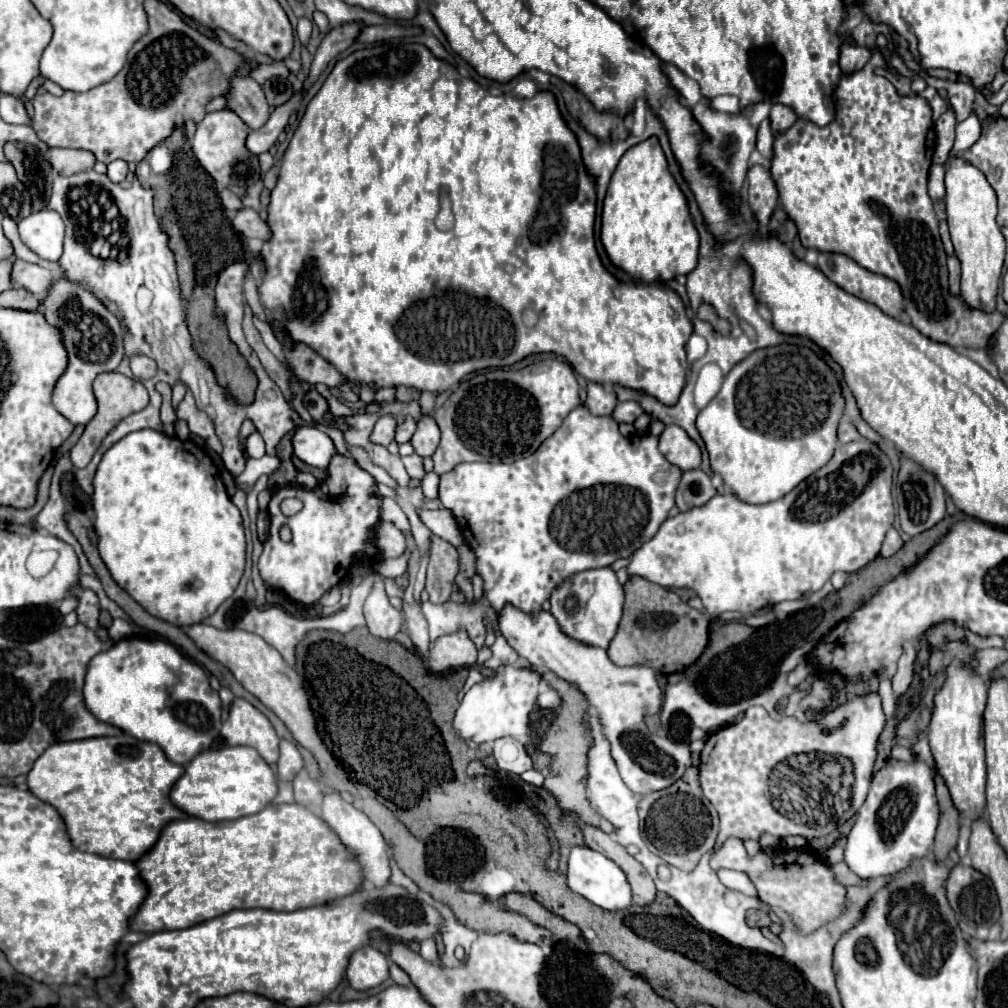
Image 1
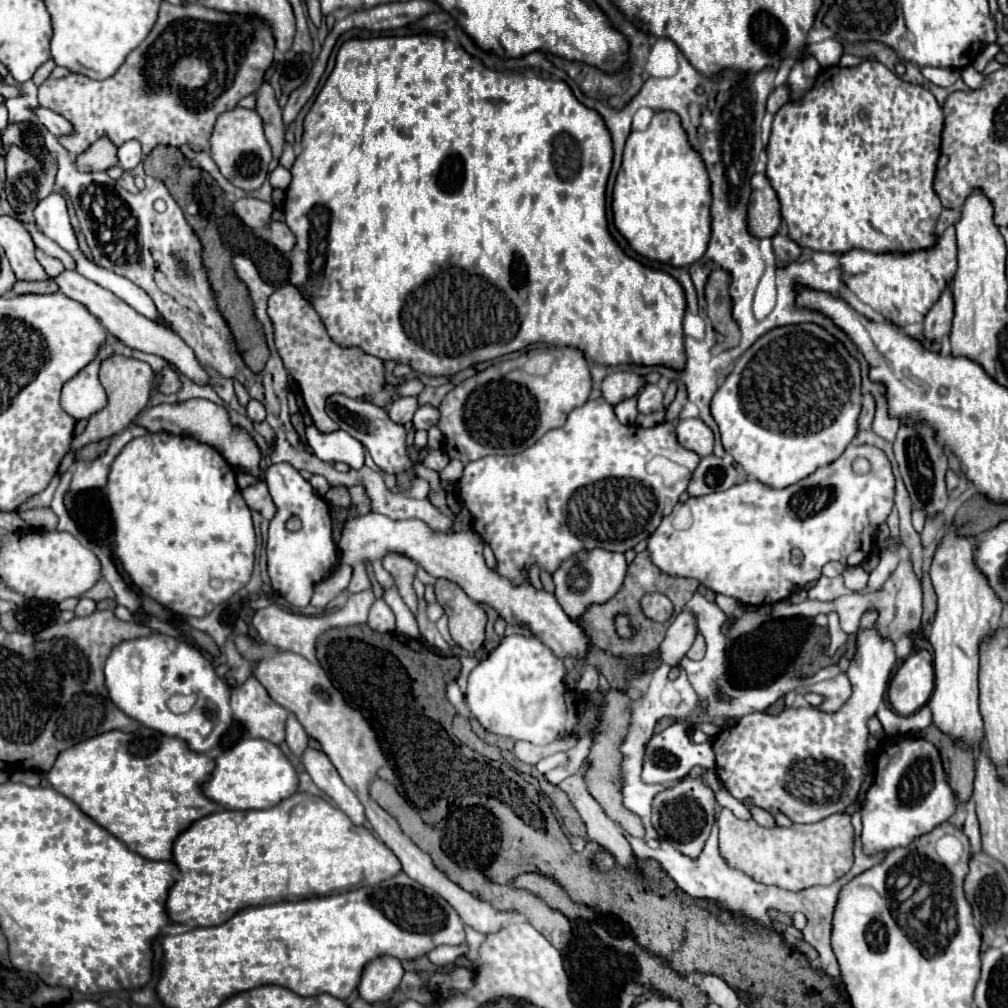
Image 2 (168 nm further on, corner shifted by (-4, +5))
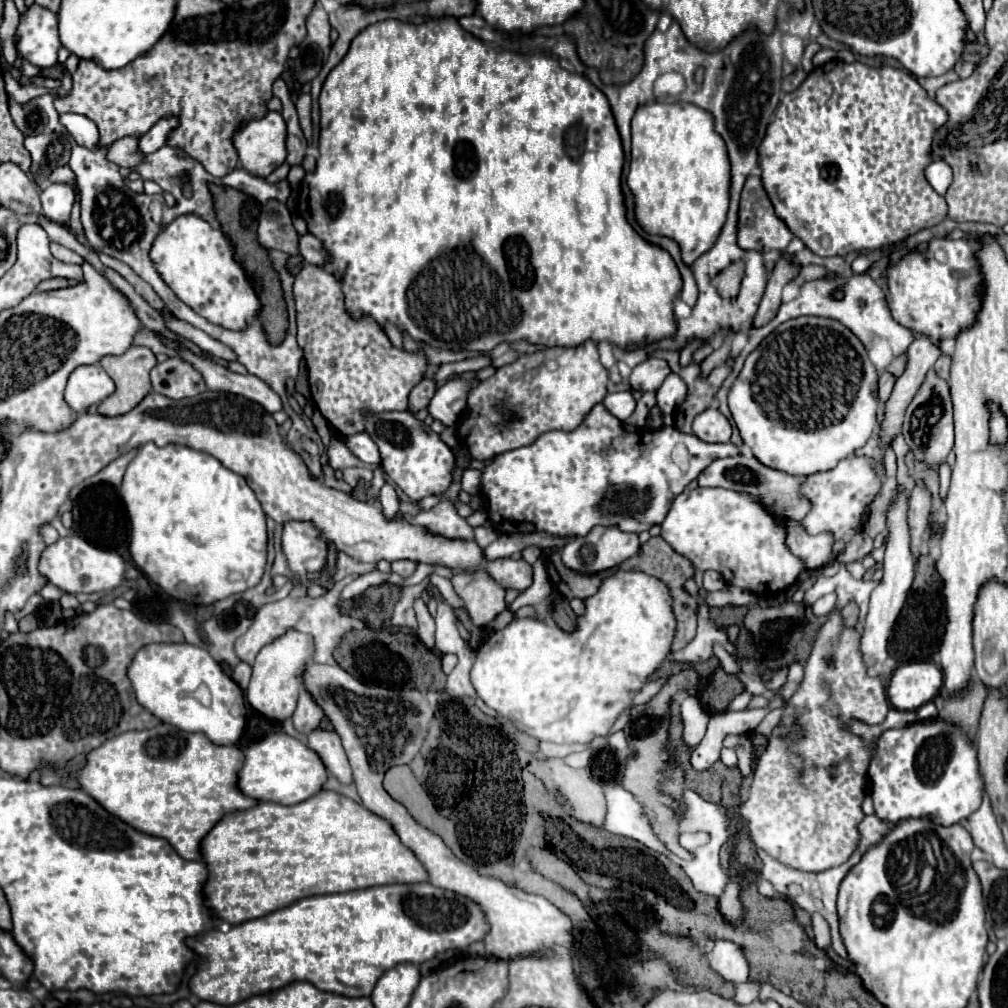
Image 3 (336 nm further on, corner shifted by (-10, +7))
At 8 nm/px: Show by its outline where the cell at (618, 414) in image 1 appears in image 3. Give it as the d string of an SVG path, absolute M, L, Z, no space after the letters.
M670 374L670 376L664 380L664 384L658 388L656 400L658 400L658 406L660 406L662 412L672 414L674 408L684 402L686 394L688 394L686 382L684 382L678 374Z

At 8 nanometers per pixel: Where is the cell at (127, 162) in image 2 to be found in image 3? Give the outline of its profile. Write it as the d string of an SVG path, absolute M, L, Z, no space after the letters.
M164 116L160 118L142 138L140 138L140 152L144 154L152 154L156 150L160 150L162 146L166 146L168 136L172 130L178 128L178 116Z

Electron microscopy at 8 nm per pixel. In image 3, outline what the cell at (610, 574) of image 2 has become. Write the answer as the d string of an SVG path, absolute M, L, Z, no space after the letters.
M594 526L590 534L574 538L562 548L562 560L572 570L594 574L618 566L634 556L638 548L638 534L626 534L618 526Z

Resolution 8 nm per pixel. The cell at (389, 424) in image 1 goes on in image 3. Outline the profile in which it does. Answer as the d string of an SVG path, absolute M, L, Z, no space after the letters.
M432 376L422 378L410 392L410 412L418 412L418 410L426 408L430 398L434 396L434 392L436 392L436 380Z

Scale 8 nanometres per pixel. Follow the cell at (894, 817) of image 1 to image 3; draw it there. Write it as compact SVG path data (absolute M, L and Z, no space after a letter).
M940 718L886 730L876 742L868 772L876 816L890 824L906 818L928 818L936 824L952 826L966 820L978 810L984 794L976 754L976 744L966 732Z

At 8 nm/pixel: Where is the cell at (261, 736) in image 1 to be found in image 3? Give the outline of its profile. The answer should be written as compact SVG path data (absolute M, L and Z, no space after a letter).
M286 630L282 636L274 638L274 642L266 644L252 666L252 680L246 690L246 698L254 710L264 714L272 720L286 720L296 710L296 700L300 694L302 676L306 672L306 666L312 662L314 656L314 638L310 634L300 630Z

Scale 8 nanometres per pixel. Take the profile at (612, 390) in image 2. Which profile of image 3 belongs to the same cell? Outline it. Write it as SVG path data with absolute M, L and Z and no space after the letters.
M648 358L642 364L638 364L636 368L632 368L632 374L628 378L630 386L634 390L658 390L658 386L664 382L664 378L670 374L670 366L666 360L660 358Z

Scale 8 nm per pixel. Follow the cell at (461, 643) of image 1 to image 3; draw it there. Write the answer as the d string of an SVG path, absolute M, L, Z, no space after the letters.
M476 570L458 572L454 574L452 584L458 596L466 602L466 610L478 628L484 628L506 610L506 590L498 586L498 582L494 582L486 570L478 570L478 574Z

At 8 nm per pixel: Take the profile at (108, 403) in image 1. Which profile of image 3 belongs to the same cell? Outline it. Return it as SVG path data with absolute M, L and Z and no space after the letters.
M132 346L122 356L106 356L100 366L116 384L116 392L110 394L98 408L100 414L126 414L150 392L150 370L156 366L156 356L150 348Z

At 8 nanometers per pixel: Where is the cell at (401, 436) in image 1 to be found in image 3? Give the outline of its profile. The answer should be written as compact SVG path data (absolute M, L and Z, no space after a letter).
M450 378L444 382L428 404L430 416L446 426L456 426L466 410L466 390L470 390L470 386L472 382L464 378Z

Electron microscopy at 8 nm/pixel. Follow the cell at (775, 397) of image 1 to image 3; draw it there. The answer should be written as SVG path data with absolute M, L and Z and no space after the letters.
M796 318L780 324L760 346L746 358L736 378L728 406L734 422L752 454L766 466L794 474L810 476L832 470L842 458L862 448L876 428L878 412L878 372L870 362L864 344L836 320Z

